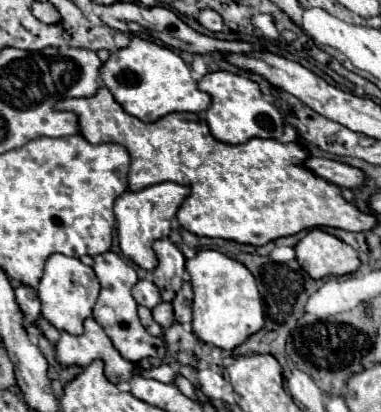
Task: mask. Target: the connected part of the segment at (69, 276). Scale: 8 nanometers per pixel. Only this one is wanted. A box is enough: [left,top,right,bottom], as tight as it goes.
[38,254,100,336]

